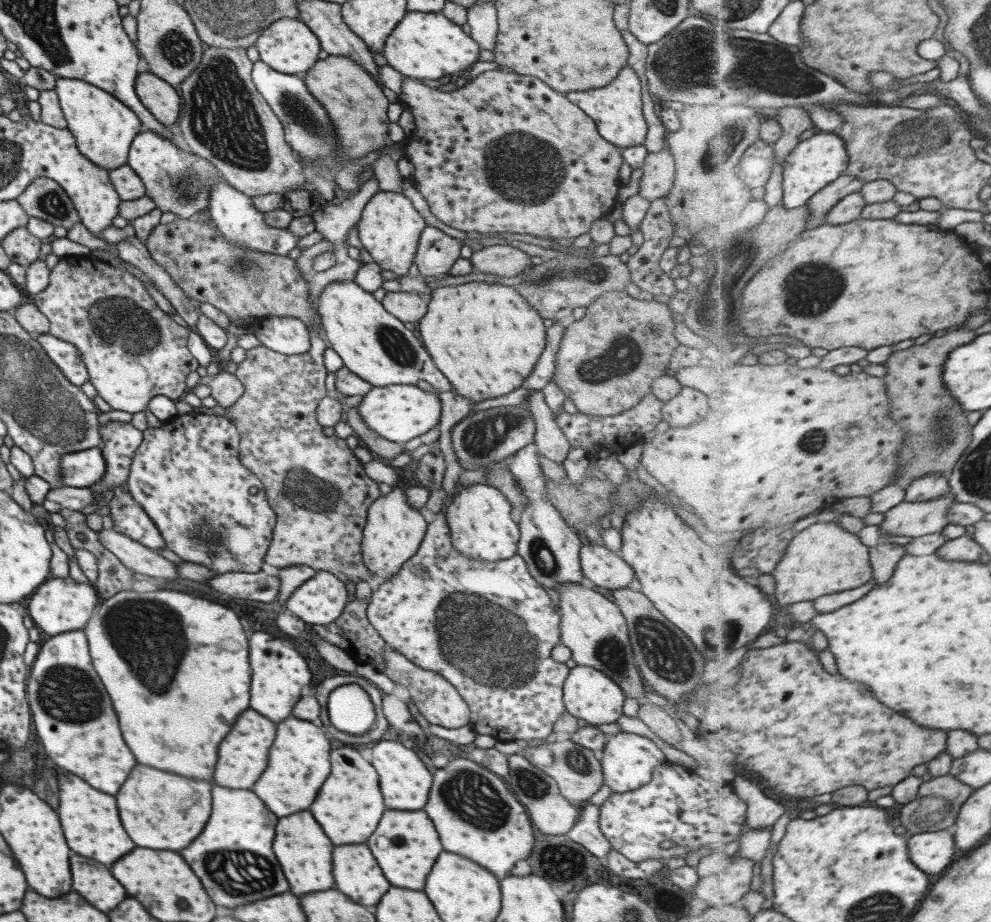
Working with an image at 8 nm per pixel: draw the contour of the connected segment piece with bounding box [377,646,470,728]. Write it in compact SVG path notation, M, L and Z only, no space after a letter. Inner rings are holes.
M383 647L382 666L377 668L385 674L393 683L401 684L407 688L409 701L416 705L419 714L429 722L437 724L443 728L461 728L468 724L469 709L466 702L459 696L454 686L451 686L441 675L436 672L423 670L407 660L399 652L395 652L391 647Z

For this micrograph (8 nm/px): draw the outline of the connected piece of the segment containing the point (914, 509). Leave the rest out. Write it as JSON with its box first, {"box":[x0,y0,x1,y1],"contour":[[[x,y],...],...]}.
{"box":[881,492,956,540],"contour":[[[953,492],[925,502],[903,501],[884,514],[881,528],[889,535],[909,536],[912,540],[941,533],[949,525],[947,515],[956,502]]]}

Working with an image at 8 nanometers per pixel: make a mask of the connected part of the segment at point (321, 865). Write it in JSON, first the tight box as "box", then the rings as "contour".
{"box":[273,810,333,896],"contour":[[[307,810],[277,820],[273,836],[273,854],[279,860],[279,866],[289,882],[289,892],[293,892],[295,896],[327,890],[333,886],[331,842],[327,840],[327,836],[321,832],[319,824],[313,820],[313,816]]]}

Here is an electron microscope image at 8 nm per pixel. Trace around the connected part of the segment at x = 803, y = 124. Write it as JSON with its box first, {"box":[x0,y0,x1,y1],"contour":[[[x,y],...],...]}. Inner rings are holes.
{"box":[773,107,816,168],"contour":[[[803,107],[781,108],[777,112],[776,119],[781,123],[783,136],[773,145],[776,152],[776,160],[784,168],[791,151],[801,142],[799,141],[799,136],[816,126],[813,119],[809,118],[807,110]]]}

